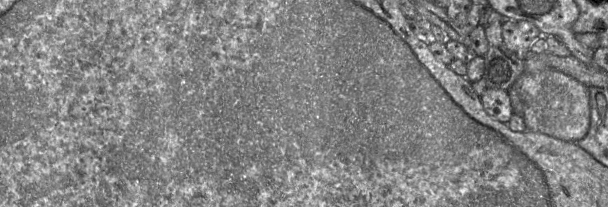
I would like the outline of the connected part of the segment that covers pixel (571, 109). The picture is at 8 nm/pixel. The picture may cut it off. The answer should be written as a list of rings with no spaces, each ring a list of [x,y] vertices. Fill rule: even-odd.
[[[551,67],[535,72],[524,72],[512,85],[518,89],[524,104],[522,117],[527,130],[540,132],[567,141],[577,142],[589,128],[590,108],[588,87]]]

